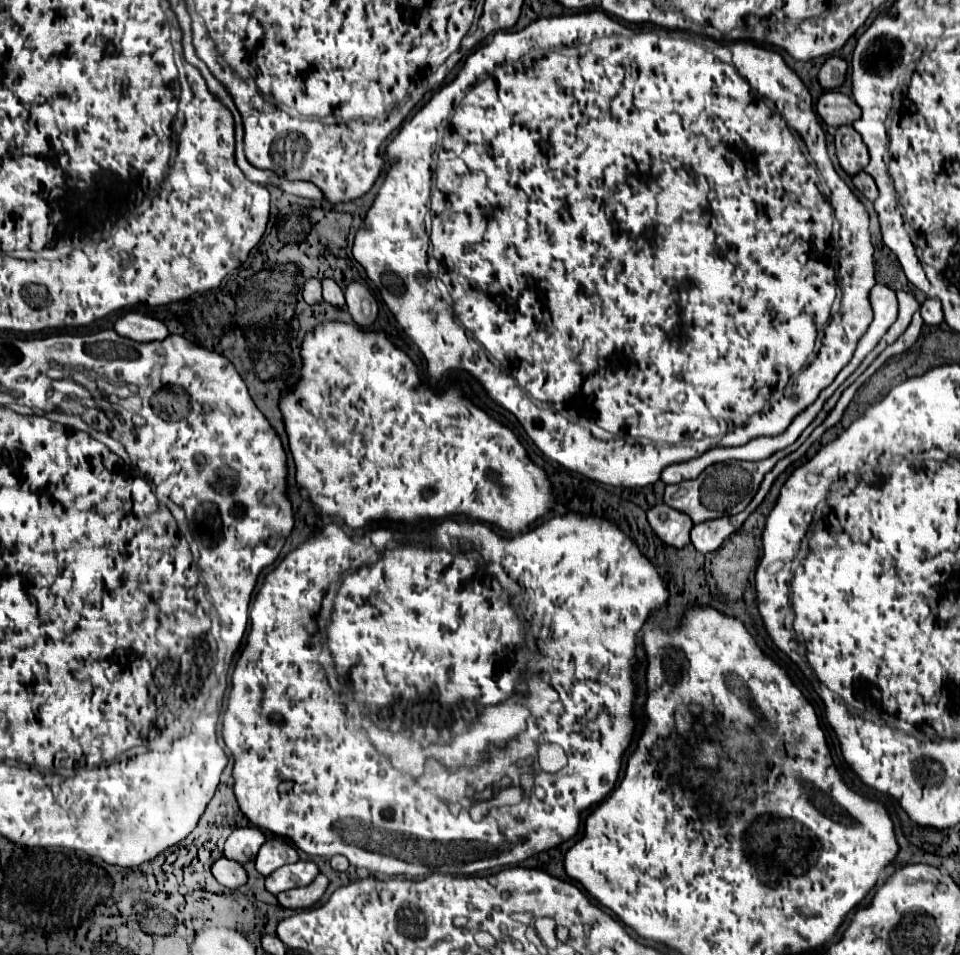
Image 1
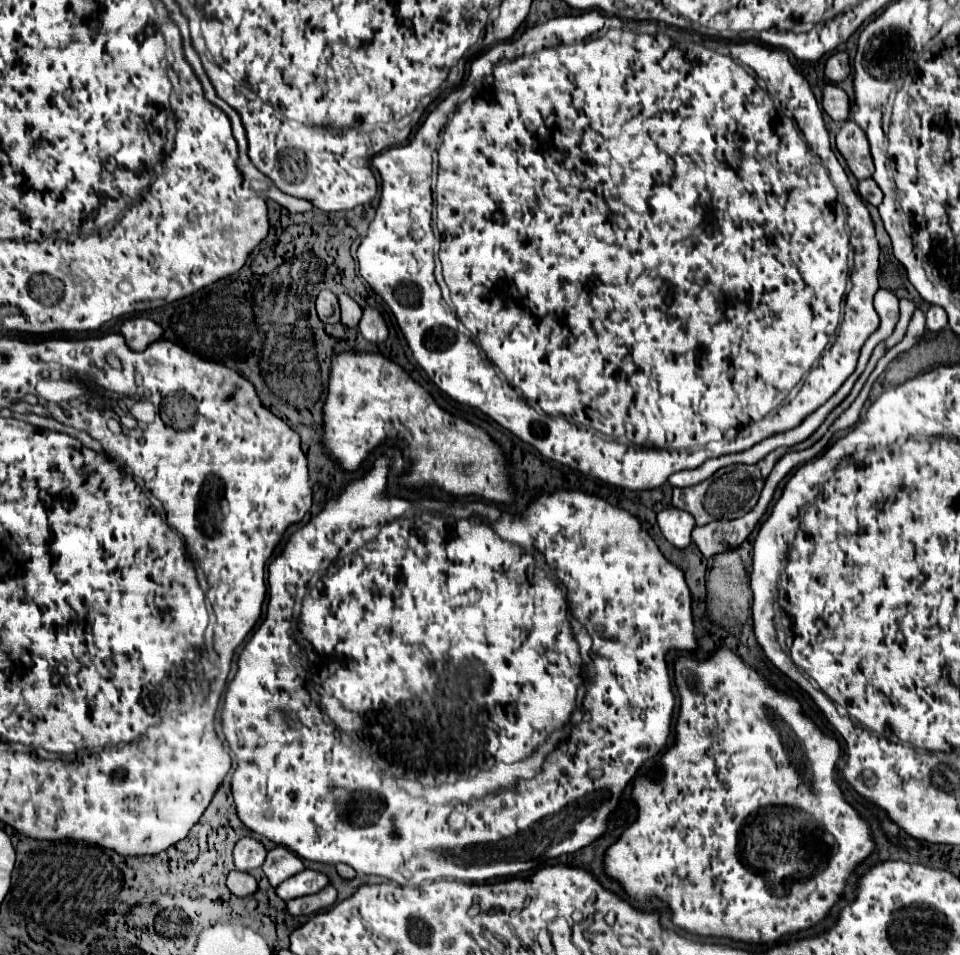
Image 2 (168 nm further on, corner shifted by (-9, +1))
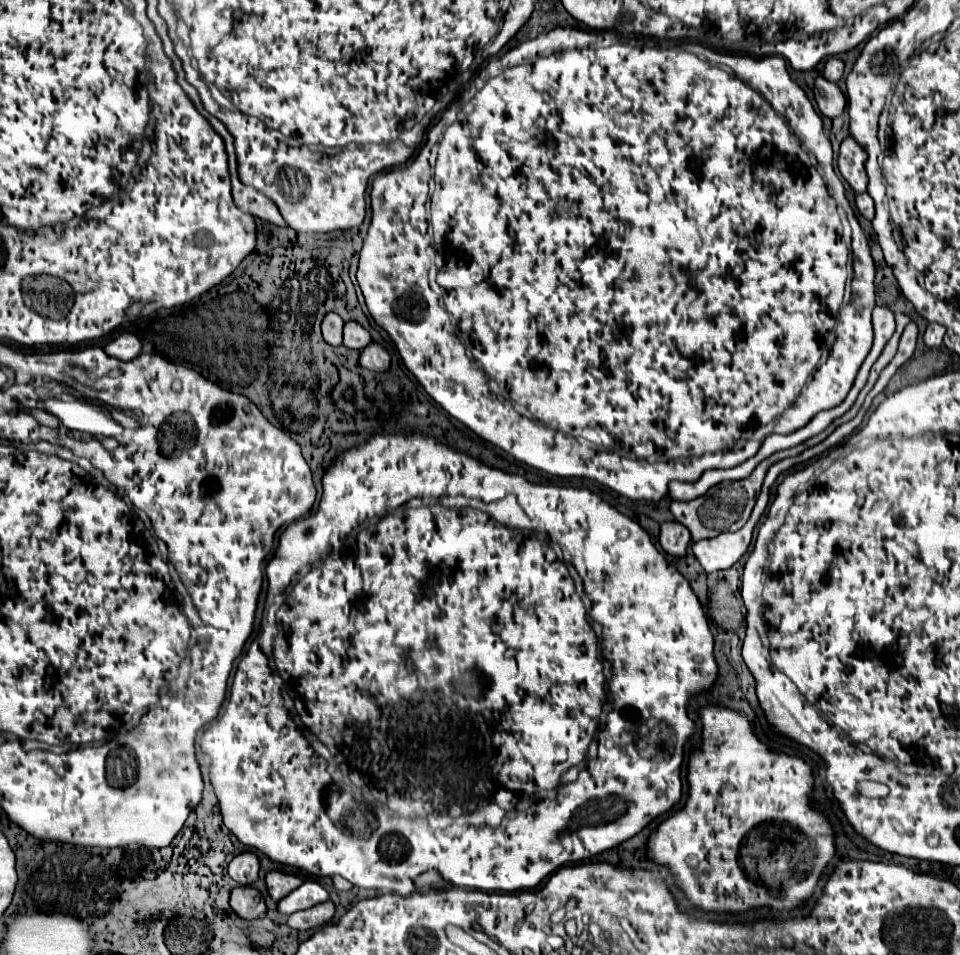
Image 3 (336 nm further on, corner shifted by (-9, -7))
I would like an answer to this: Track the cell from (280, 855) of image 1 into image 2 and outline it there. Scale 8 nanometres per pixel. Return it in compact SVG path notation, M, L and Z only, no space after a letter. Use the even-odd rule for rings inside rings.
M281 846L273 848L267 854L265 864L263 864L263 872L265 872L265 876L273 888L277 888L287 878L299 874L301 870L305 870L301 858L295 856L293 852L289 852L287 848L281 848Z

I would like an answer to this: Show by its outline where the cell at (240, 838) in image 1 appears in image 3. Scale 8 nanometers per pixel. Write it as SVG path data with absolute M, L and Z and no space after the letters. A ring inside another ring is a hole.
M253 852L237 854L229 864L229 876L237 884L253 884L259 874L259 858Z

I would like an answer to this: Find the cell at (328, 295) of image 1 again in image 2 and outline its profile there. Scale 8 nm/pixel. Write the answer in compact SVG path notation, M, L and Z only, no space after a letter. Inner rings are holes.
M339 294L339 304L341 304L341 322L349 328L355 328L361 320L361 314L363 310L359 308L359 304L347 296L347 294Z

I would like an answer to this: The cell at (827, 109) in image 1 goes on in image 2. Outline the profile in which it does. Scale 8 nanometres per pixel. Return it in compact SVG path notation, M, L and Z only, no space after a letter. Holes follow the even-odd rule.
M827 84L823 88L823 110L835 122L845 122L849 118L849 98L847 98L847 94L839 86Z

